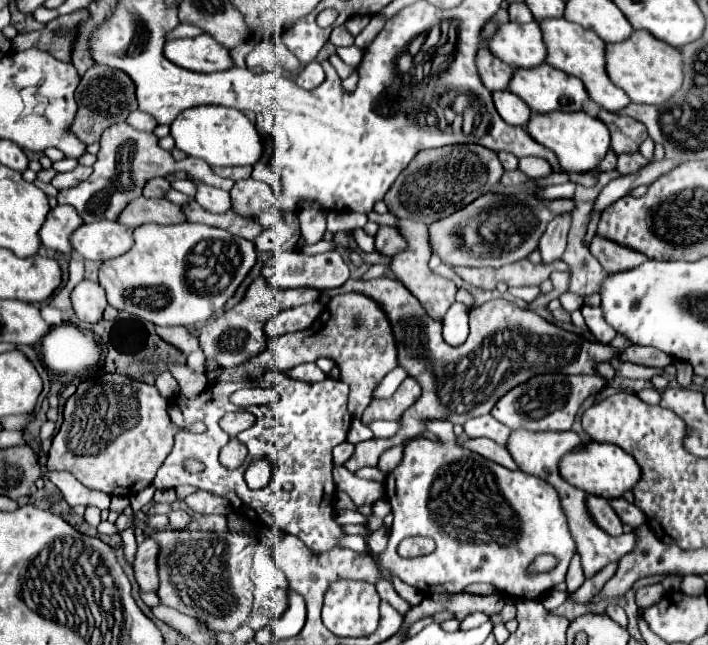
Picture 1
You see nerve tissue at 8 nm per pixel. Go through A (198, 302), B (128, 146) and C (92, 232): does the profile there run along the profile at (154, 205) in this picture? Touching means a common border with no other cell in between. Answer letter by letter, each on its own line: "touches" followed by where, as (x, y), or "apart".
A: touches (159, 224)
B: touches (126, 206)
C: touches (124, 225)

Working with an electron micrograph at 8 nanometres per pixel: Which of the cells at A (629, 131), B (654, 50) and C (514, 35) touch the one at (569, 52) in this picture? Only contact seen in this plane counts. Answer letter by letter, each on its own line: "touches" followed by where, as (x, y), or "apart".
A: touches (609, 111)
B: touches (610, 77)
C: touches (544, 42)

